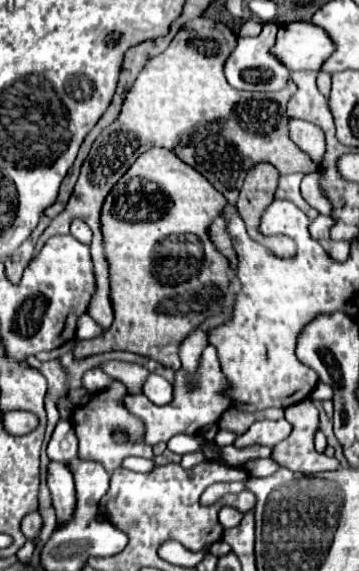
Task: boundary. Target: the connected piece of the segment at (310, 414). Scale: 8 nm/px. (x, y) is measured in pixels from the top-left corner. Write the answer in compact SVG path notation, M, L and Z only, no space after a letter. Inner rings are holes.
M311 399L285 409L285 419L293 425L291 435L275 447L275 461L297 473L319 473L339 469L339 461L321 455L313 447L319 429L319 409Z

